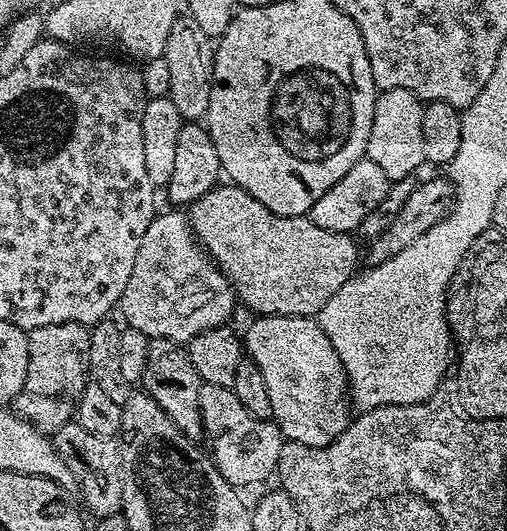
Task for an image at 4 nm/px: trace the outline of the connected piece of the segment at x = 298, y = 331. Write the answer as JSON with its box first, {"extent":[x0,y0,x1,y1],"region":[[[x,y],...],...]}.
{"extent":[244,317,340,401],"region":[[[266,317],[253,319],[245,333],[244,352],[250,361],[256,363],[266,380],[267,395],[277,401],[285,389],[285,375],[337,375],[339,381],[340,359],[335,359],[336,351],[331,351],[332,343],[327,343],[327,334],[322,331],[320,320],[313,317]]]}

